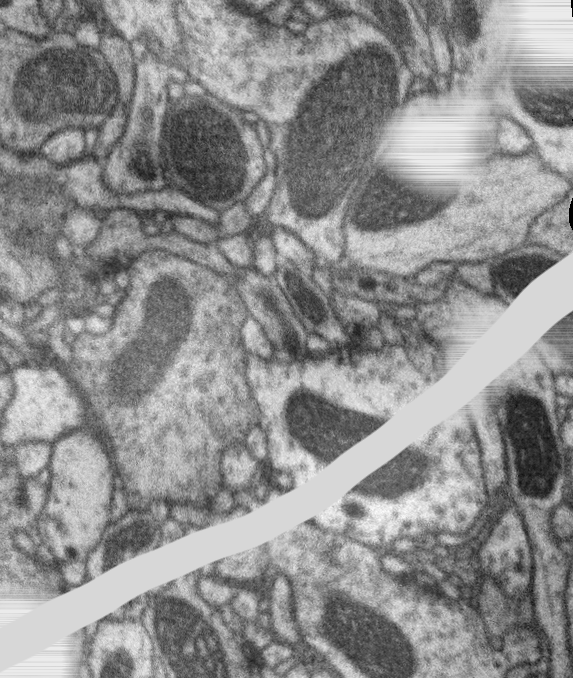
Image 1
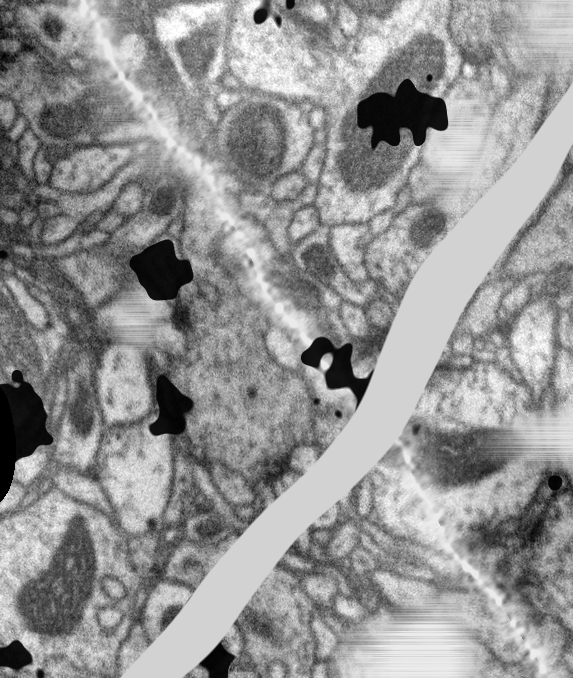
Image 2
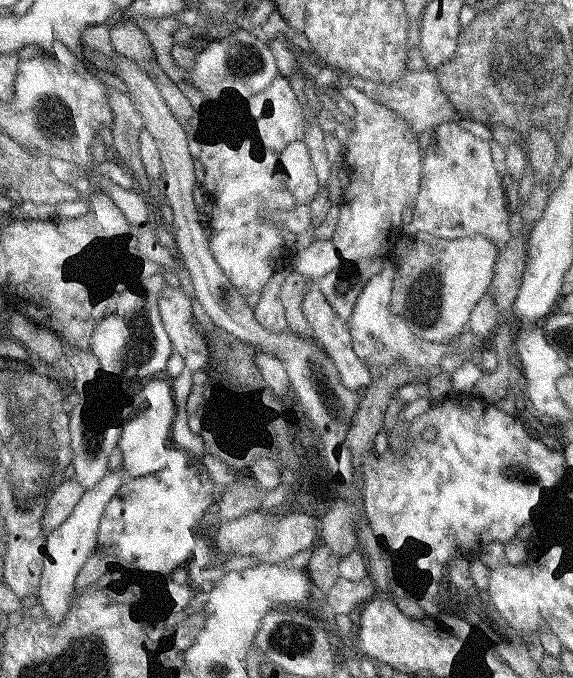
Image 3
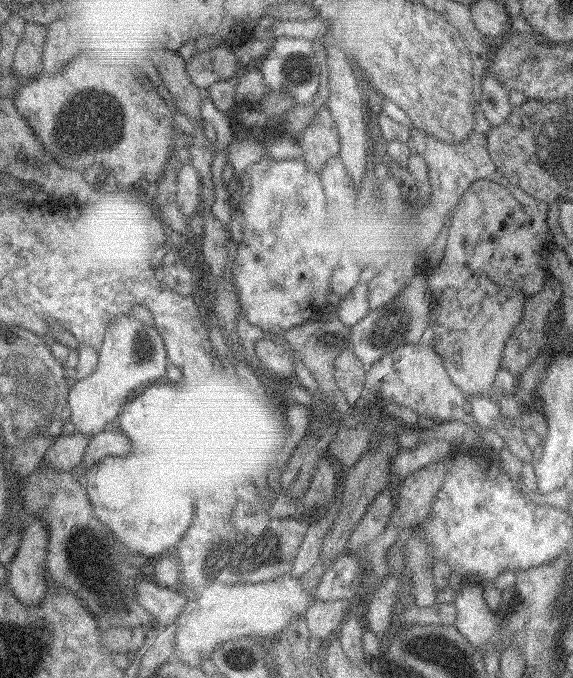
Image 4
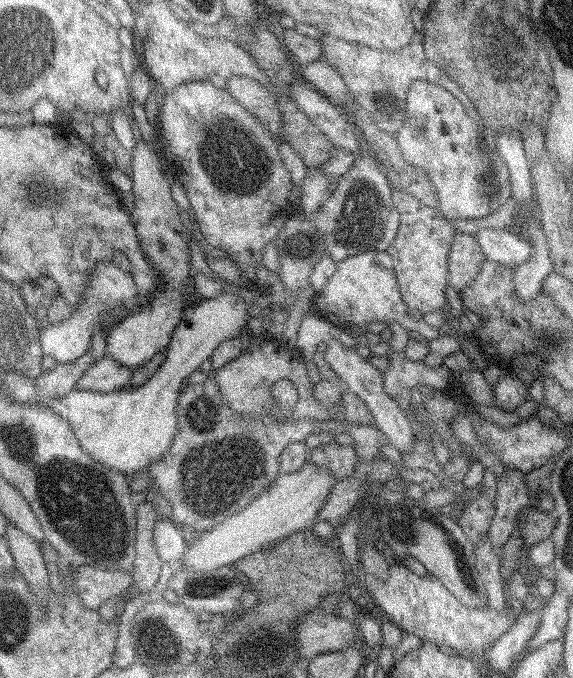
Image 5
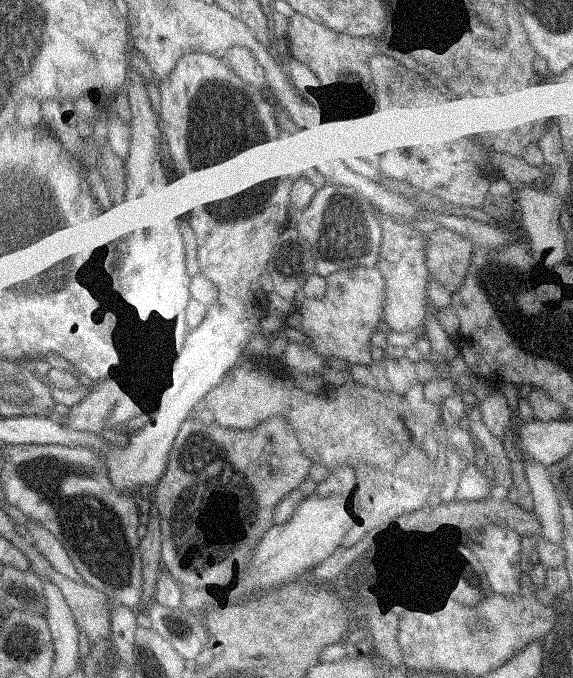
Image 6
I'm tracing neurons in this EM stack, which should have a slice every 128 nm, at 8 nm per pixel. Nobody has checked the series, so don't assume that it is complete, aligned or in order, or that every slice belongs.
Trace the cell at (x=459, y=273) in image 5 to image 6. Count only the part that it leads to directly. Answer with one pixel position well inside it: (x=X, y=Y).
(x=450, y=252)

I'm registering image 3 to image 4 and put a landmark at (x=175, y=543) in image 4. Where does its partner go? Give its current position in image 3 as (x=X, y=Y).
(x=197, y=522)

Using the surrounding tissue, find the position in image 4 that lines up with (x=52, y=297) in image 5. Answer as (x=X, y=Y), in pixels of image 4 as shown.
(x=80, y=361)

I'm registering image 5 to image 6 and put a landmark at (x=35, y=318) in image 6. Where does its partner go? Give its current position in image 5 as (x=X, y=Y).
(x=45, y=246)

